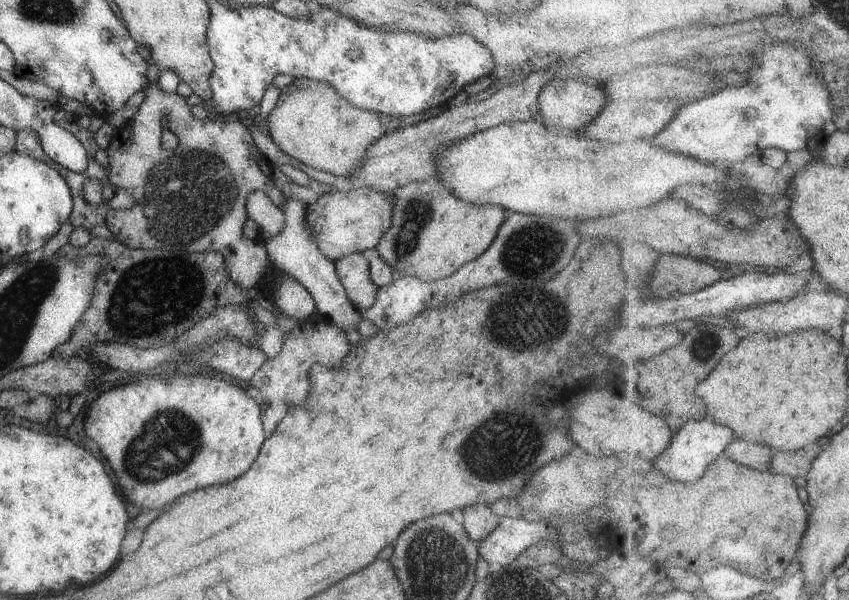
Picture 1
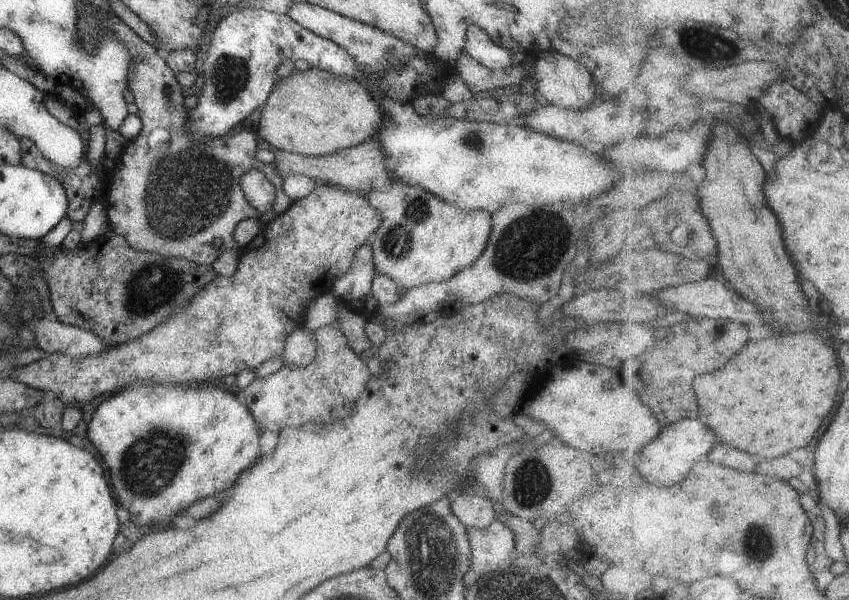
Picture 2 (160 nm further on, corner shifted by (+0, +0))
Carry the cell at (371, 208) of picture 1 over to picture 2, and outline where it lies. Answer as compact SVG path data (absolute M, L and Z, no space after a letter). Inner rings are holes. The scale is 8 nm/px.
M317 183L307 193L307 196L300 198L292 203L277 216L268 220L265 224L260 225L260 229L256 235L240 250L238 254L238 262L233 274L228 277L216 276L211 282L208 282L203 288L200 288L191 298L182 304L176 311L173 311L162 323L156 324L149 332L143 333L135 340L128 340L124 343L119 343L101 351L94 355L68 357L58 353L51 353L51 356L45 356L37 361L30 362L22 367L16 366L5 373L7 379L19 381L31 388L40 390L43 394L50 394L60 400L65 406L76 405L81 406L85 402L101 396L101 394L112 394L125 386L125 384L146 383L146 384L162 384L162 385L189 385L189 384L208 384L217 378L223 379L229 374L237 376L241 371L254 371L265 360L279 357L282 354L284 340L286 336L297 327L302 326L304 318L304 306L306 307L315 297L321 293L329 292L331 285L335 279L338 279L350 267L353 255L357 247L369 244L372 232L381 224L382 216L379 211L376 211L367 200L363 197L363 193L355 193L336 187L335 185L327 185L325 183Z

